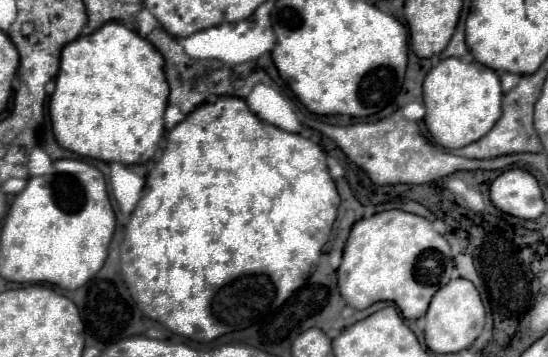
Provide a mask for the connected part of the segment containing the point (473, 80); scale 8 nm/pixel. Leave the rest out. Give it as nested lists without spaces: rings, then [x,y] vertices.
[[[445,58],[435,68],[431,68],[423,80],[423,104],[427,108],[425,126],[427,126],[429,134],[433,136],[433,140],[443,148],[467,146],[467,144],[483,138],[495,126],[495,122],[501,116],[501,96],[503,96],[503,92],[501,92],[499,76],[495,70],[481,66],[479,62],[465,64],[459,58]]]

